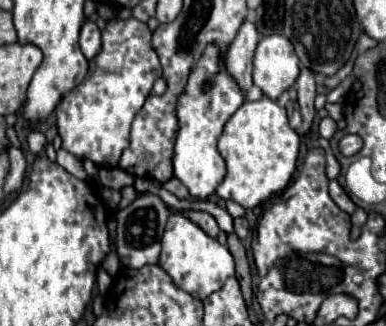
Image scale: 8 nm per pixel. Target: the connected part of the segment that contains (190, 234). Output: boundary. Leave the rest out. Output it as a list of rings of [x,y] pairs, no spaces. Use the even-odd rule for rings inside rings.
[[[175,212],[167,220],[159,266],[171,276],[175,286],[183,288],[197,300],[205,300],[207,296],[217,292],[227,278],[235,276],[235,262],[227,246],[219,244],[217,238],[211,238],[209,234],[205,234],[183,212]]]

